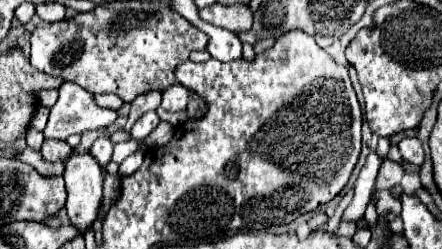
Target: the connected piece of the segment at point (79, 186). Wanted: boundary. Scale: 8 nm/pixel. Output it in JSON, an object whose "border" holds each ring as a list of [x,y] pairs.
{"border":[[[72,153],[66,161],[64,181],[68,191],[68,217],[84,233],[96,219],[102,201],[104,171],[90,153]]]}

